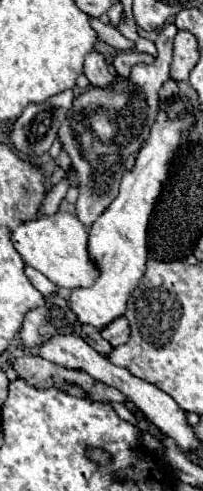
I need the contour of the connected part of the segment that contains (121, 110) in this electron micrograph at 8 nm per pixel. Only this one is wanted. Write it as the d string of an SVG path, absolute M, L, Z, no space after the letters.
M171 21L161 29L155 39L157 57L153 65L135 65L129 77L115 75L111 87L91 87L77 95L67 119L59 127L61 149L71 157L71 167L77 173L79 199L75 203L75 215L87 229L115 199L125 161L139 153L139 147L143 147L151 133L151 123L155 123L159 113L159 89L169 79L173 37L177 31Z

